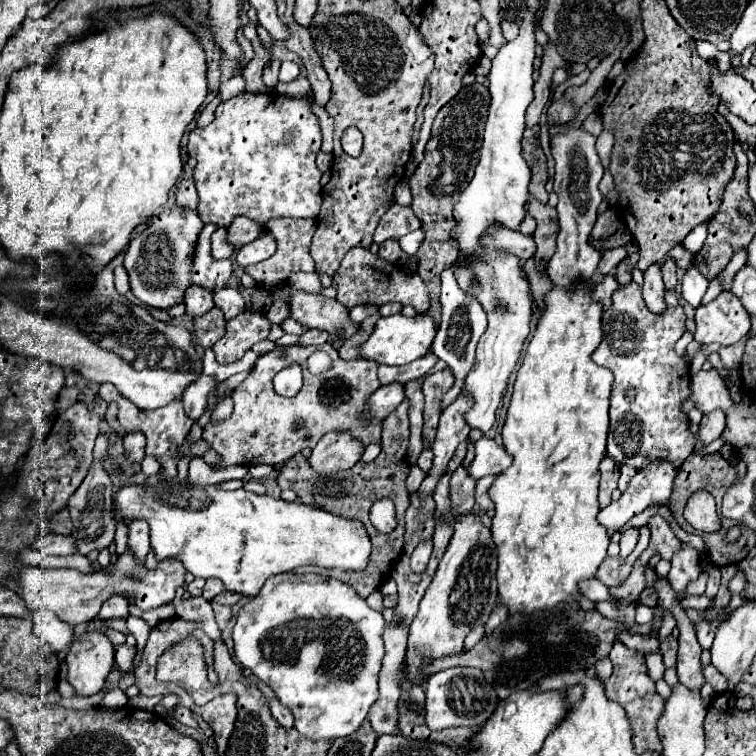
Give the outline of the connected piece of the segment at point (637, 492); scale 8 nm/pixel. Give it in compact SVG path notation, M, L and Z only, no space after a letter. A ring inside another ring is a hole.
M653 461L635 473L627 491L613 505L599 511L597 521L607 529L623 527L633 515L641 513L653 503L667 503L673 493L675 469L671 463Z

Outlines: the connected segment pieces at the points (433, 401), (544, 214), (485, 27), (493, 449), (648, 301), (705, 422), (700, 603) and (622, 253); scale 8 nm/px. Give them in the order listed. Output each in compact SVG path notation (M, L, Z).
M451 369L437 371L433 375L427 375L423 381L423 395L425 395L425 411L423 411L423 435L433 441L437 433L437 423L439 423L439 403L443 395L453 387L453 373Z
M531 197L531 203L527 205L529 215L537 221L537 229L533 233L533 239L537 243L537 263L545 263L545 259L551 259L555 253L555 239L557 239L557 211L535 197Z
M479 20L475 26L476 33L478 35L478 43L481 49L484 49L489 45L489 33L490 27L487 20Z
M481 437L475 443L475 461L469 467L469 475L473 479L481 479L485 475L497 475L503 473L511 463L511 455L505 451L503 445L497 445L493 439Z
M655 263L643 275L645 275L645 283L643 283L643 299L645 299L645 305L653 313L663 313L667 309L667 303L665 303L665 297L663 297L665 295L665 285L663 285L661 269Z
M723 411L705 413L703 419L701 419L701 431L697 433L697 437L699 437L705 445L709 445L711 441L715 441L715 439L721 437L723 427L725 427L725 415L723 415Z
M705 594L701 596L686 596L680 601L680 605L684 608L696 608L704 611L714 605L714 598L710 598Z
M623 247L605 251L603 257L601 257L601 263L599 263L599 273L601 273L601 275L605 275L605 273L611 275L611 273L615 273L615 267L617 267L617 263L623 261L623 257L627 257L627 249L623 249Z

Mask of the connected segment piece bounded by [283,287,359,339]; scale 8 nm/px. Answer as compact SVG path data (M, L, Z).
M285 287L283 291L289 297L291 317L309 329L321 329L333 337L343 339L349 339L357 333L359 325L349 319L349 311L337 299L291 291L291 287Z

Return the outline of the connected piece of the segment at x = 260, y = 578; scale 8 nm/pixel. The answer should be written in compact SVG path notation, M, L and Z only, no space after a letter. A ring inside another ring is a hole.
M157 475L145 479L145 483L125 485L115 493L111 517L117 521L147 521L151 549L157 561L177 559L195 577L217 577L225 583L227 591L237 591L245 597L255 597L267 577L293 571L301 565L337 567L345 571L361 571L367 567L371 543L361 523L349 521L327 511L311 509L299 501L287 503L269 495L255 495L245 489L225 491L217 485L189 485L179 481L167 481Z

